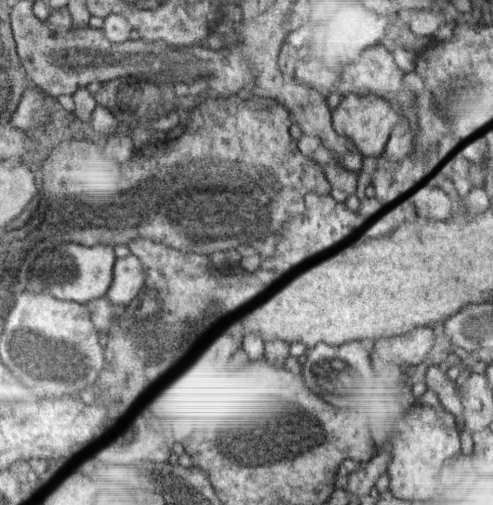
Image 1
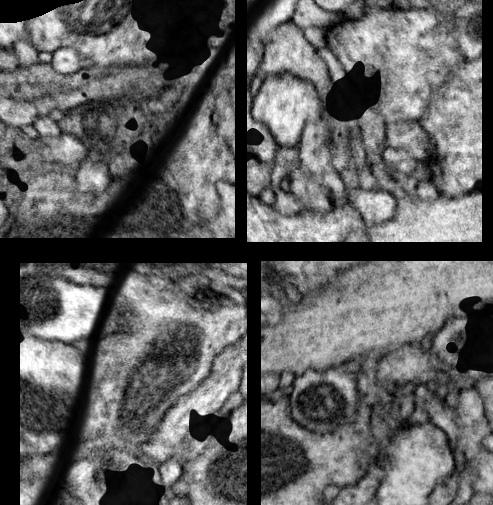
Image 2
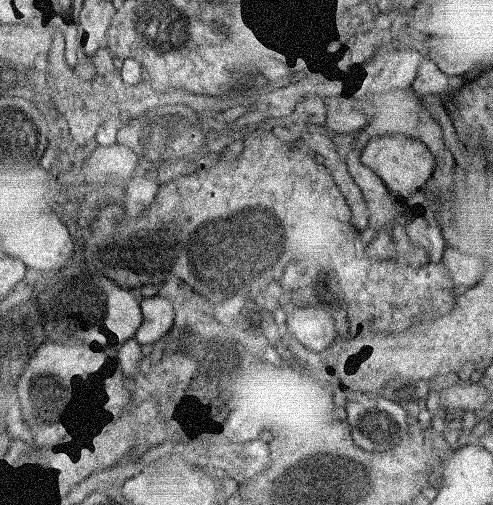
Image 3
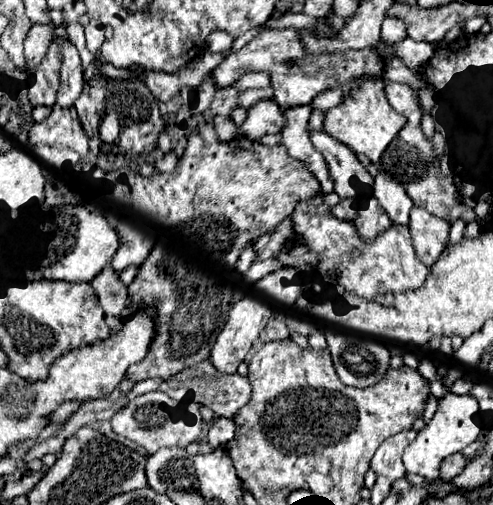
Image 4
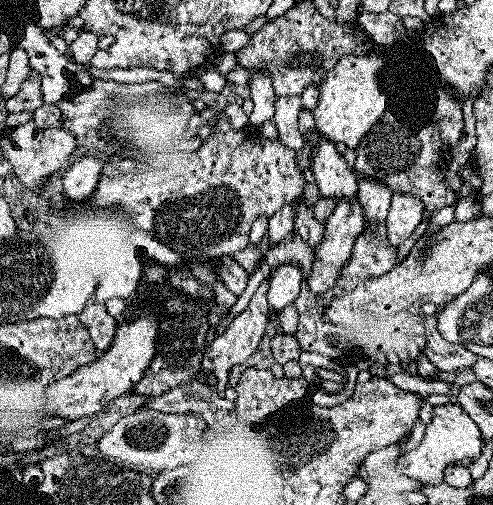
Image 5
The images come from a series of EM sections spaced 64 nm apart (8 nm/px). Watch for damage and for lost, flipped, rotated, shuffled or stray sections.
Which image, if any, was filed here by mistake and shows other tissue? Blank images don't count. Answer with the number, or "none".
none

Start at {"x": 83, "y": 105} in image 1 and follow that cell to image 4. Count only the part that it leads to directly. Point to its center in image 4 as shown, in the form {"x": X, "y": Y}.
{"x": 72, "y": 84}

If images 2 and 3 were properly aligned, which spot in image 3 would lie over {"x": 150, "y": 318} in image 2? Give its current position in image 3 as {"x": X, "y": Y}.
{"x": 202, "y": 337}

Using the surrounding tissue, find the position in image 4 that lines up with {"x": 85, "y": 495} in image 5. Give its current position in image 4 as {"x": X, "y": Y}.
{"x": 98, "y": 473}

